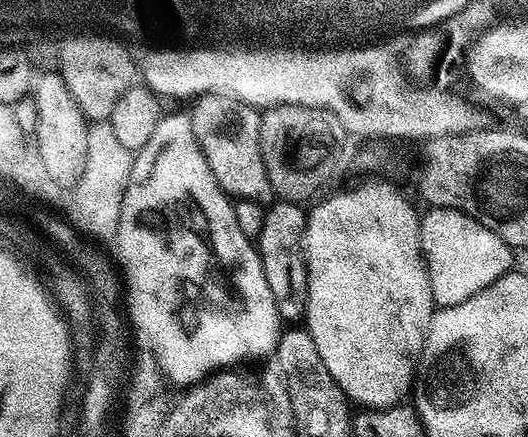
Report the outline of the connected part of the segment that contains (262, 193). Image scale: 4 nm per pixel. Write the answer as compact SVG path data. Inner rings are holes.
M213 94L194 98L191 106L189 116L197 143L209 163L209 171L213 171L213 179L217 179L227 196L256 201L264 207L272 204L276 196L262 161L260 110L225 95Z

